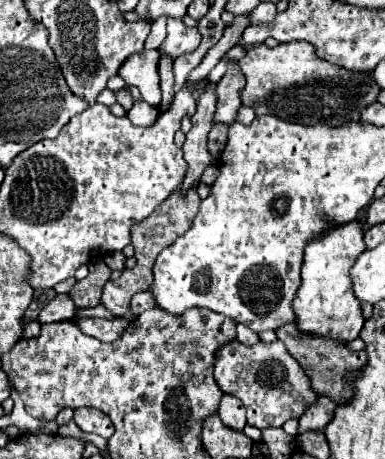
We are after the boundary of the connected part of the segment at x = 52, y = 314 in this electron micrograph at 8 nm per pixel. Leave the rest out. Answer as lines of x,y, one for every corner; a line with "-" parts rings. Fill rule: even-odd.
56,294
56,298
42,308
38,320
42,324
62,322
62,320
72,320
74,314
76,314
76,306
74,300
70,300
70,294

